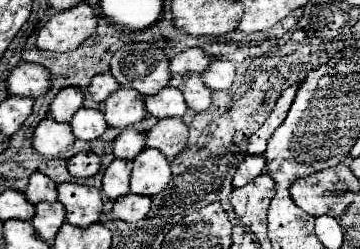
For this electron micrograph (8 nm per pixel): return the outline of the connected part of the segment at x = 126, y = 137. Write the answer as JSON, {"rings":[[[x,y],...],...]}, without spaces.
{"rings":[[[133,128],[123,130],[113,140],[113,156],[115,158],[133,160],[133,156],[137,156],[137,152],[141,152],[143,148],[145,148],[145,134],[143,132],[137,132]]]}

